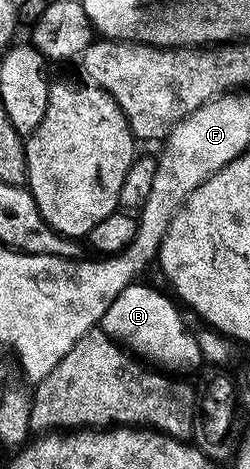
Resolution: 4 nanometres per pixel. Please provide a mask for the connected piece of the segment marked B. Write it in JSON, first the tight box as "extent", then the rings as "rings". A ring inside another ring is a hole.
{"extent":[102,283,202,371],"rings":[[[133,283],[126,286],[122,295],[118,295],[114,303],[110,303],[102,322],[105,335],[111,337],[125,350],[131,351],[137,358],[145,357],[146,360],[161,365],[156,367],[164,371],[192,369],[196,364],[200,365],[202,360],[196,334],[191,328],[188,330],[183,315],[176,310],[177,302],[171,296],[168,298],[166,294],[159,293],[156,289],[140,284]]]}

